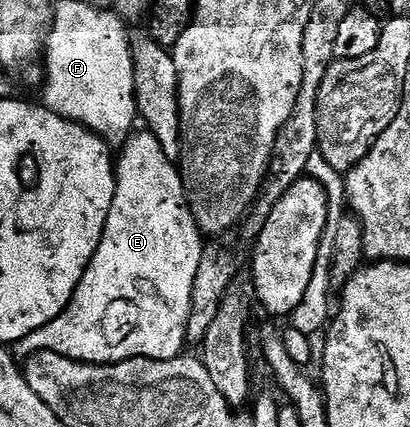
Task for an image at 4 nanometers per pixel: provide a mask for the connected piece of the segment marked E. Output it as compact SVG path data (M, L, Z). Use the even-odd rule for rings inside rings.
M136 130L118 152L113 205L97 253L93 253L71 304L52 323L46 323L32 335L24 337L21 347L27 353L52 351L79 363L176 358L182 352L179 350L185 347L193 281L197 281L197 265L201 265L204 246L204 236L185 206L180 168L171 164L162 141L153 132Z

